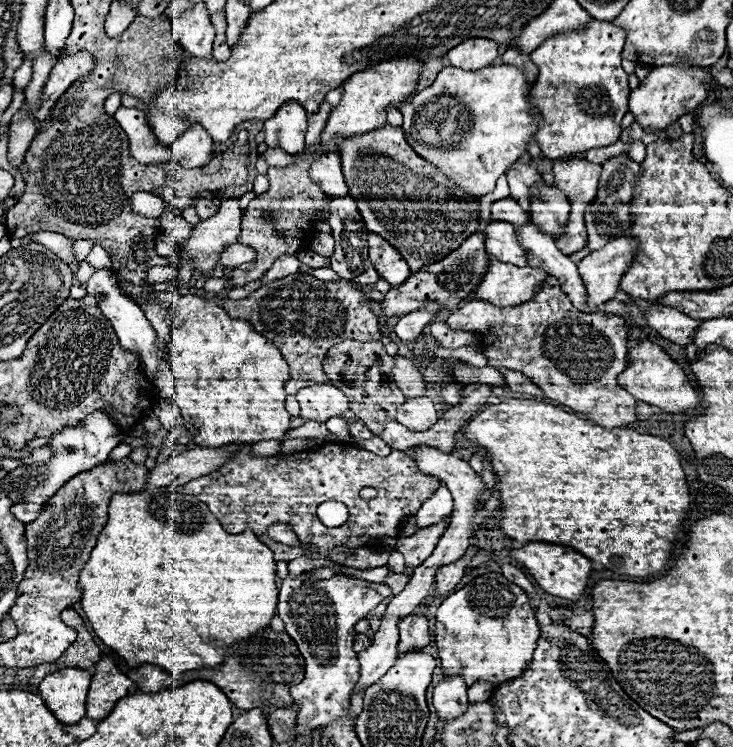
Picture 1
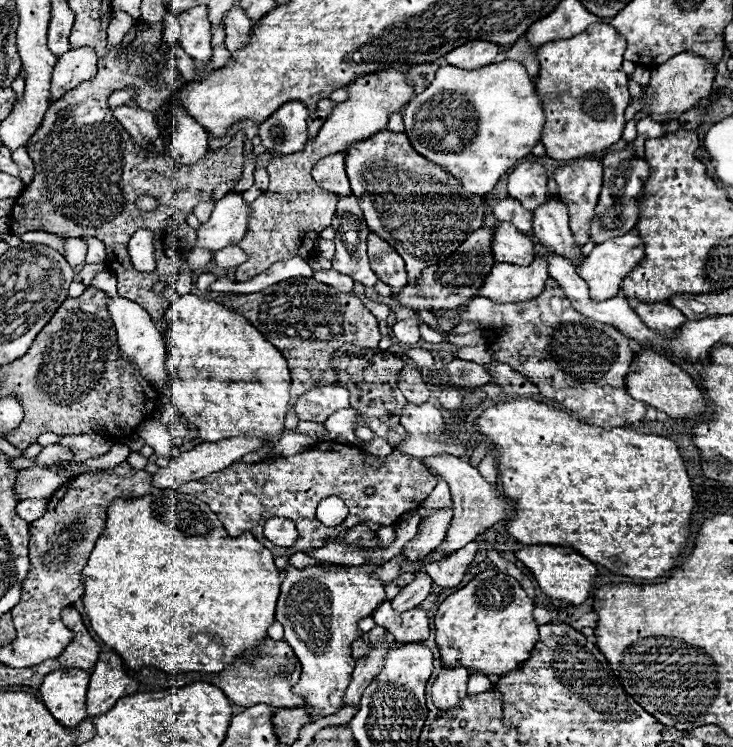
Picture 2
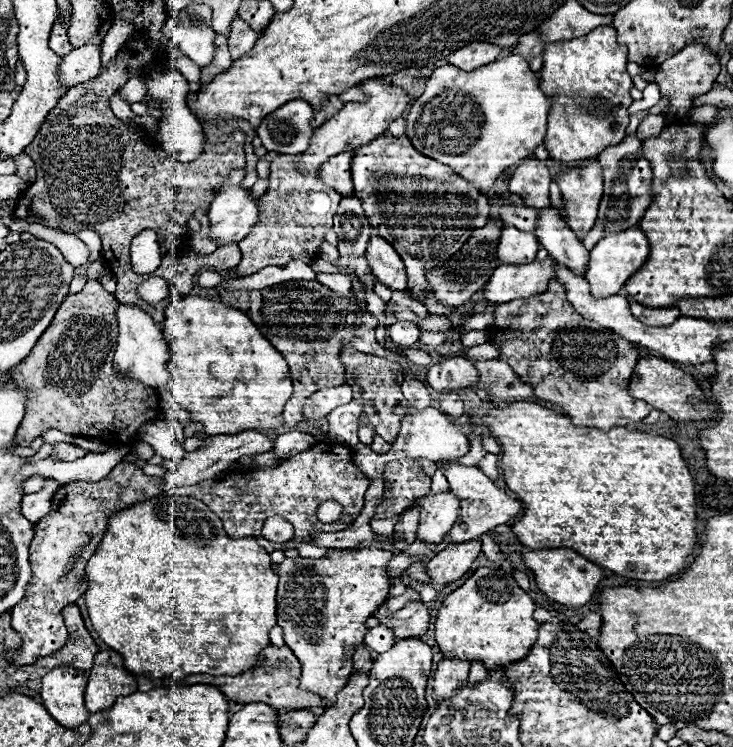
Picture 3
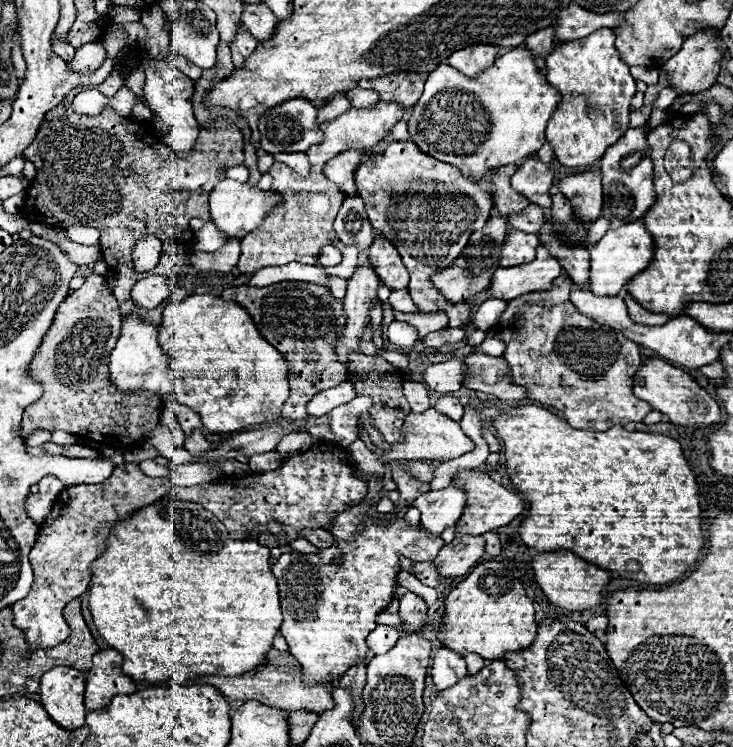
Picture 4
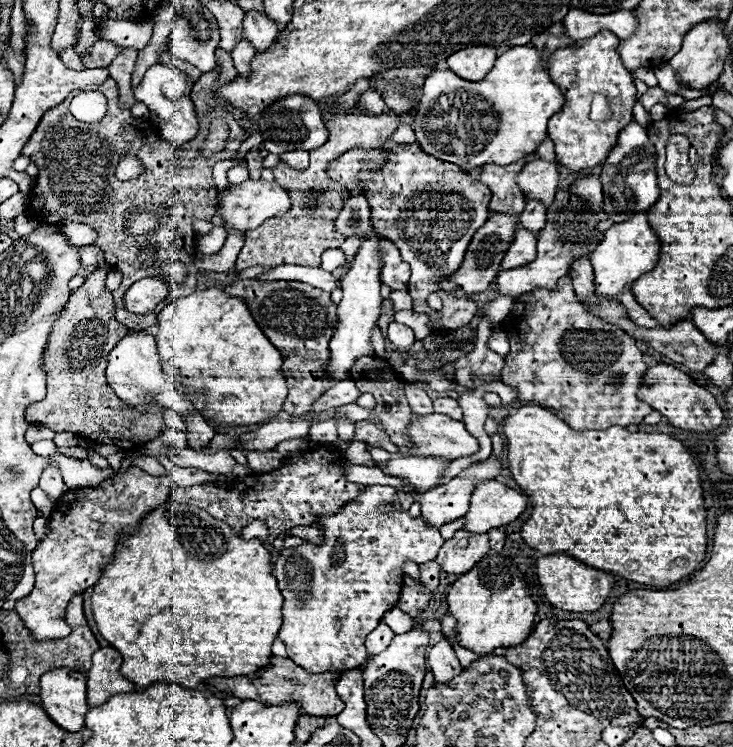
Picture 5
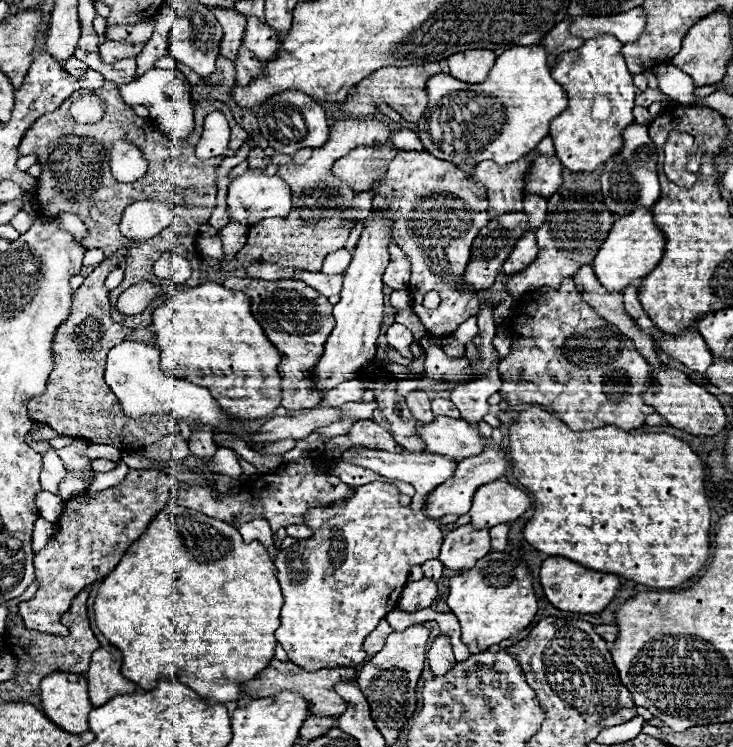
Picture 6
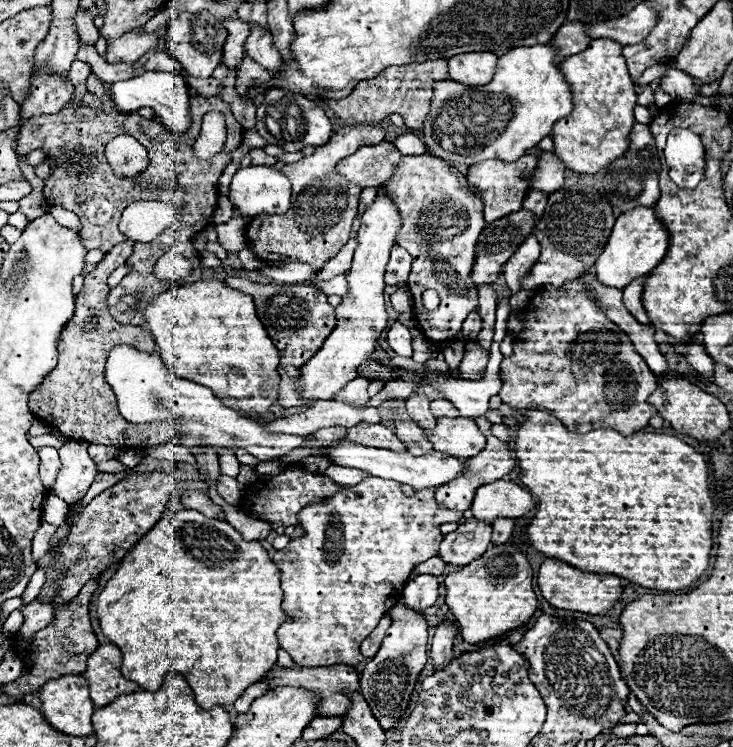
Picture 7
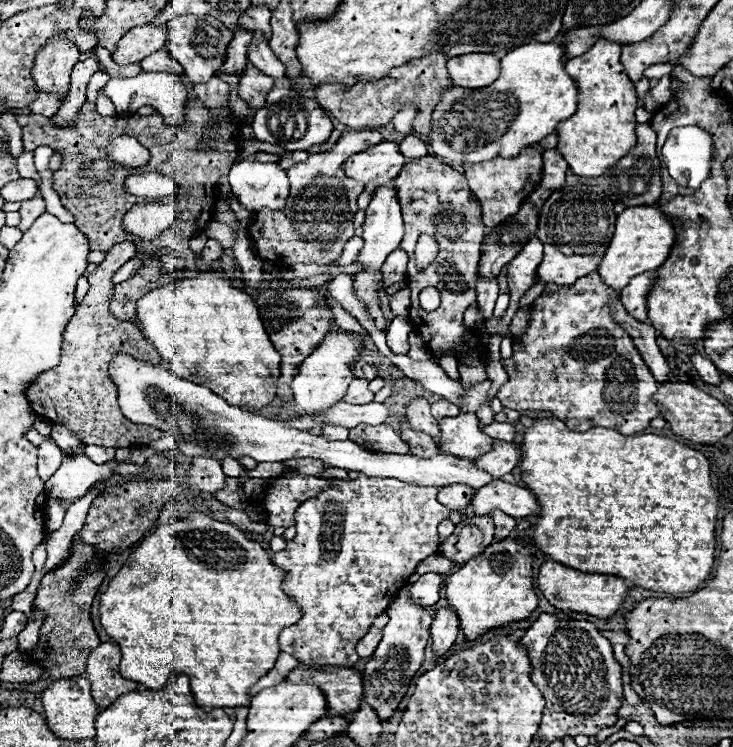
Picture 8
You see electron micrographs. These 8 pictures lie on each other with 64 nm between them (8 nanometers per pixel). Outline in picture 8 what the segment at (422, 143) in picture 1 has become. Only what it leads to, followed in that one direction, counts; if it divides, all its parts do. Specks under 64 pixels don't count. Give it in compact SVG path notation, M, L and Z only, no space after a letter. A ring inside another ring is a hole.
M528 42L500 60L500 78L494 84L486 88L454 86L444 92L432 114L432 136L428 136L432 152L454 162L484 162L494 156L514 158L522 148L538 144L556 130L558 122L568 120L578 108L578 86L566 74L566 60L564 48L558 42Z

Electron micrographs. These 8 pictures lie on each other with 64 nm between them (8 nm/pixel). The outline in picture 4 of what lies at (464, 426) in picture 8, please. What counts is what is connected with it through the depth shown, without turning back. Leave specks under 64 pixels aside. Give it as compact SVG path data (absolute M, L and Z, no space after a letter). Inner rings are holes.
M436 410L422 414L408 414L404 420L404 436L400 444L394 444L390 452L384 454L386 460L452 460L474 450L474 442L462 432L460 422L454 422Z

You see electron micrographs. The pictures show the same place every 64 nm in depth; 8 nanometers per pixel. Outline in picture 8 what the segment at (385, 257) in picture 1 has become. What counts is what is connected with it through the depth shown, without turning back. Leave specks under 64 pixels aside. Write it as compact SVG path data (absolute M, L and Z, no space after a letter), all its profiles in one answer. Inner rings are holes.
M398 248L396 252L392 252L386 262L382 264L380 272L382 272L382 284L384 286L390 286L394 282L400 282L400 280L406 280L406 264L408 264L408 254Z

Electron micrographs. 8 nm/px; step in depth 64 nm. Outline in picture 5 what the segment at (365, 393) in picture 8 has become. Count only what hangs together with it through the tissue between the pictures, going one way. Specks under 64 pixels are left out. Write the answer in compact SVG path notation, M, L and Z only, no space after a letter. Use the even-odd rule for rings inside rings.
M342 380L338 382L334 388L326 390L312 406L312 412L324 412L324 410L332 410L350 402L356 402L356 398L360 396L356 382L354 380Z

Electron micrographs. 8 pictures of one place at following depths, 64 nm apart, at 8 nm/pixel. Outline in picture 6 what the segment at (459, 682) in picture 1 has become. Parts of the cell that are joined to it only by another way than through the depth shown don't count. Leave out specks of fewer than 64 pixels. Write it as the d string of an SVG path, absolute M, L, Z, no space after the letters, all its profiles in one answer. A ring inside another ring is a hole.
M440 634L438 638L434 638L430 652L428 652L428 662L430 662L430 668L436 676L442 676L444 672L448 672L448 668L452 668L452 664L456 660L454 660L450 636Z

